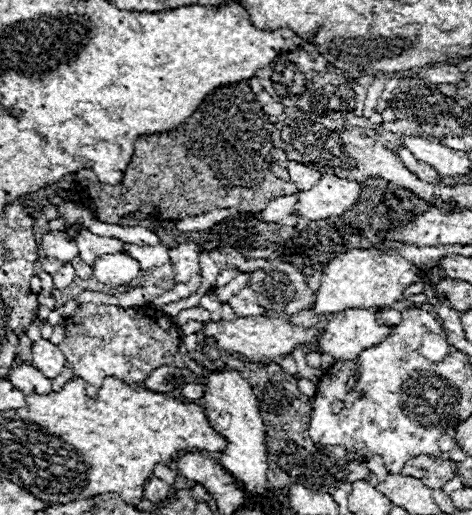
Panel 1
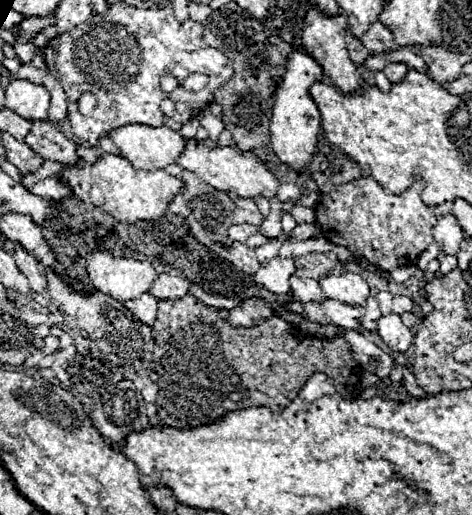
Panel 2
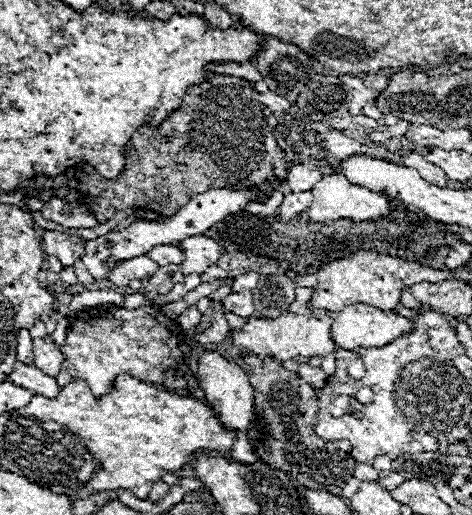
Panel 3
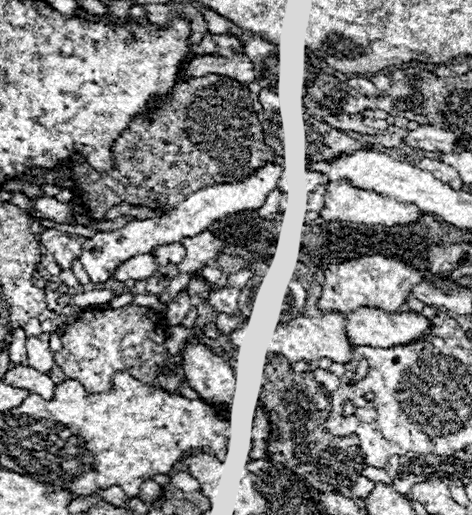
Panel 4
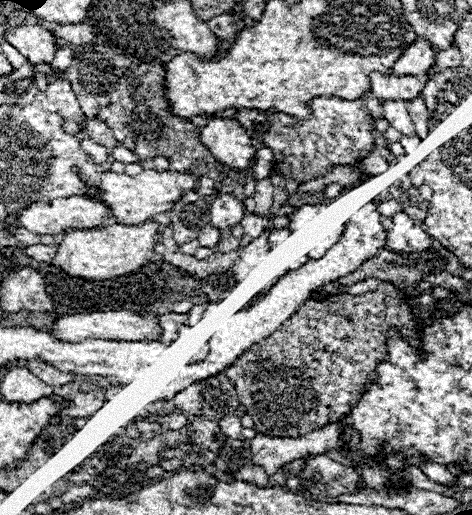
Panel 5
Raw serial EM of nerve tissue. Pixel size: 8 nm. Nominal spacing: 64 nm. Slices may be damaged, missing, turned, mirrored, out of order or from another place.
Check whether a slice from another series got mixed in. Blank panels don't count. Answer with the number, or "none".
none

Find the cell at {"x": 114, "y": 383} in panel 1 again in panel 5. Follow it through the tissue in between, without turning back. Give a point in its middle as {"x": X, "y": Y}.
{"x": 294, "y": 55}

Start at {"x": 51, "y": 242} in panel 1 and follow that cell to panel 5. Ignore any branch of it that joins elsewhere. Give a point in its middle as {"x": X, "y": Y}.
{"x": 403, "y": 236}

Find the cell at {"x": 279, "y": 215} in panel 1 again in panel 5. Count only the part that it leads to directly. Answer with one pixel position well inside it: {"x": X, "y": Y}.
{"x": 169, "y": 321}

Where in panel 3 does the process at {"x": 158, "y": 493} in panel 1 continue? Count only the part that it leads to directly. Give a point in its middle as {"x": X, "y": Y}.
{"x": 160, "y": 490}

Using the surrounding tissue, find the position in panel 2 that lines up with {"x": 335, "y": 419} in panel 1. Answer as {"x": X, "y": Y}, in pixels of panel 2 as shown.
{"x": 204, "y": 71}

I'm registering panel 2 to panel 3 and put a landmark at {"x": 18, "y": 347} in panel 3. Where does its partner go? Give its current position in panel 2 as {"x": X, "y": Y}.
{"x": 471, "y": 255}

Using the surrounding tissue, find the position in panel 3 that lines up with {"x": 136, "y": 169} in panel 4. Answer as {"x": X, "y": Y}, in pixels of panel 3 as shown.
{"x": 140, "y": 170}

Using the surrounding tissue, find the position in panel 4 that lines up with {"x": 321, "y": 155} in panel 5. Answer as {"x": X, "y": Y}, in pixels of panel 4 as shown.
{"x": 117, "y": 330}

